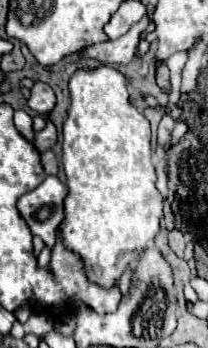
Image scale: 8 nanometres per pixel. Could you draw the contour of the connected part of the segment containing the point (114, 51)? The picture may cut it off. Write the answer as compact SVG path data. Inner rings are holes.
M142 17L136 25L130 27L130 31L114 41L104 41L104 43L96 43L90 45L86 49L82 49L84 57L96 59L102 65L126 65L134 59L134 49L140 41L140 31L146 29L148 25L148 17Z

